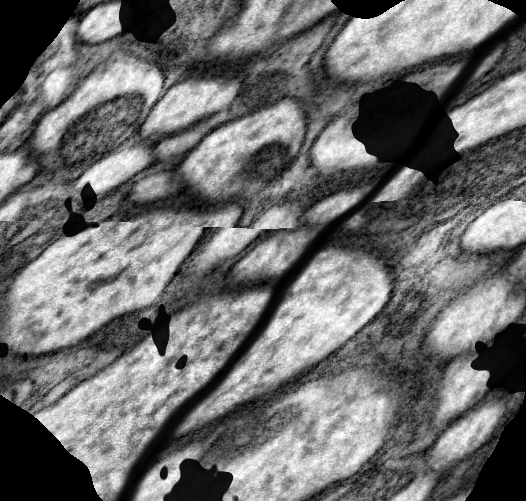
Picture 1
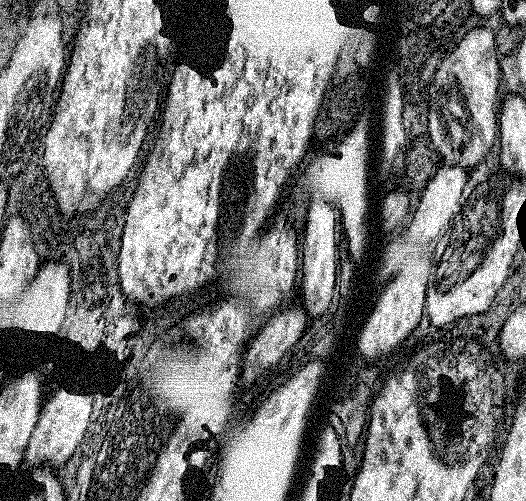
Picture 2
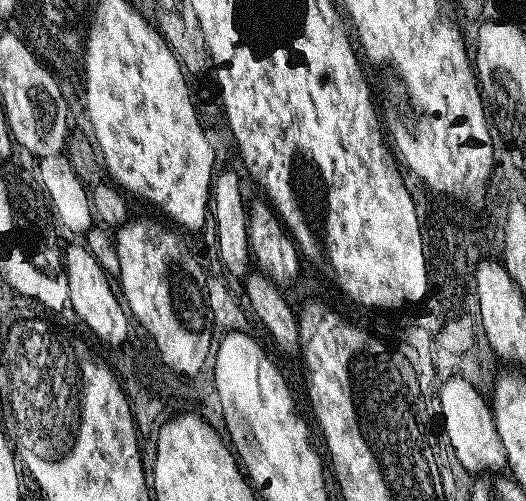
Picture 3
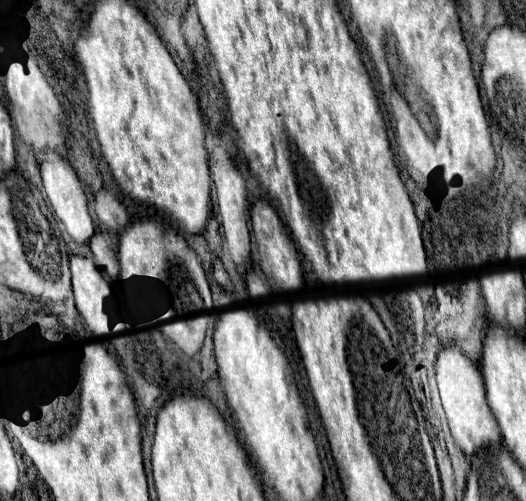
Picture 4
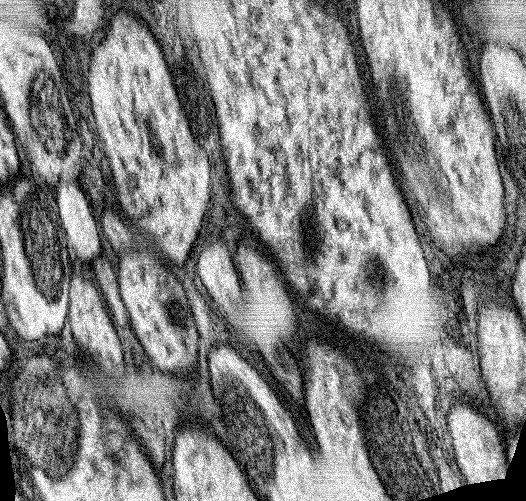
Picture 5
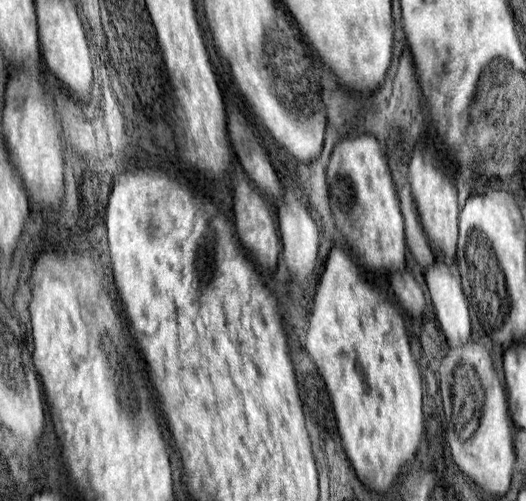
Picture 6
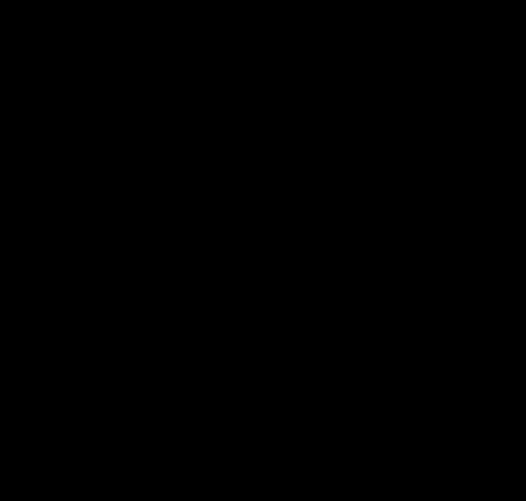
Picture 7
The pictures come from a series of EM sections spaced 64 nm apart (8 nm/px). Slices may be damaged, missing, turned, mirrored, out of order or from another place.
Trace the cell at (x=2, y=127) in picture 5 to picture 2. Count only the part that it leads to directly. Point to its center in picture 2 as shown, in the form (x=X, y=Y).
(x=520, y=134)

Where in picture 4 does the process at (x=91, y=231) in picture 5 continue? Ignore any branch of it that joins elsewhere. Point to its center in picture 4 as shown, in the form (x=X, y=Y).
(x=68, y=195)

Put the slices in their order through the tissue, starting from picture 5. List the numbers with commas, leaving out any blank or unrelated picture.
5, 6, 1, 2, 3, 4

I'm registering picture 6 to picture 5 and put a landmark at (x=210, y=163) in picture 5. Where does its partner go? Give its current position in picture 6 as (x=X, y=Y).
(x=305, y=349)

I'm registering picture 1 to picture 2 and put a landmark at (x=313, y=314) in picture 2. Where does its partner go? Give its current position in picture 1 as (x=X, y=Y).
(x=292, y=215)

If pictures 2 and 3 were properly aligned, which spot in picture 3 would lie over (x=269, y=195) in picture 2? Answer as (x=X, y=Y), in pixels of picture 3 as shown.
(x=279, y=205)

